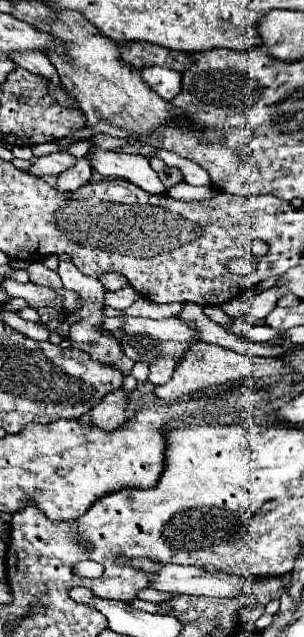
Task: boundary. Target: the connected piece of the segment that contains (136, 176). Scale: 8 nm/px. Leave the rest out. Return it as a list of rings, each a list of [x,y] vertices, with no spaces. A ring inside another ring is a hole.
[[[93,148],[89,152],[91,166],[103,176],[109,178],[123,178],[137,184],[151,194],[163,194],[163,182],[159,180],[157,172],[151,168],[149,158],[141,154],[121,154],[121,152],[107,152],[103,148]]]

